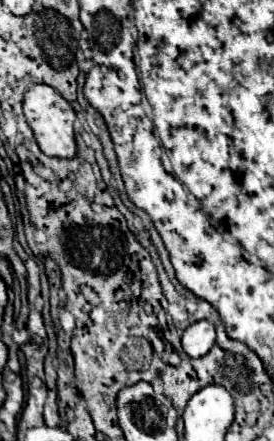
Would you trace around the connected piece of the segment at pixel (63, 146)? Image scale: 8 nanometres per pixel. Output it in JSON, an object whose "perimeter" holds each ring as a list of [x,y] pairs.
{"perimeter":[[[35,84],[31,90],[27,90],[23,98],[23,112],[29,126],[35,132],[35,140],[43,154],[55,156],[55,158],[67,158],[67,160],[77,156],[77,142],[75,142],[75,132],[73,132],[75,110],[61,94],[57,94],[51,86]]]}

